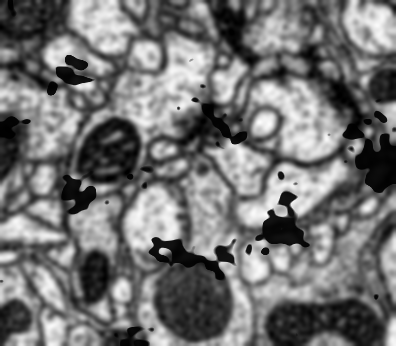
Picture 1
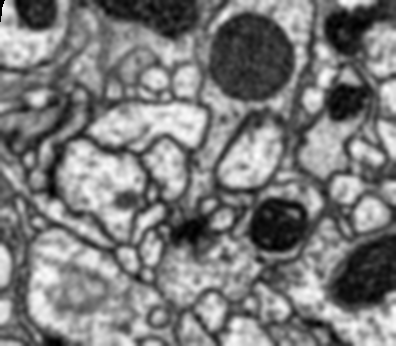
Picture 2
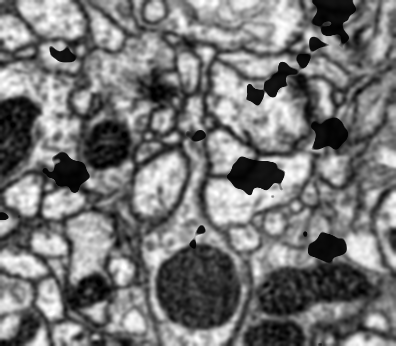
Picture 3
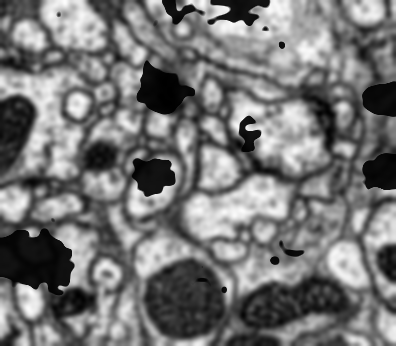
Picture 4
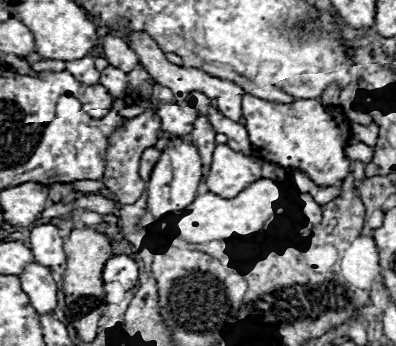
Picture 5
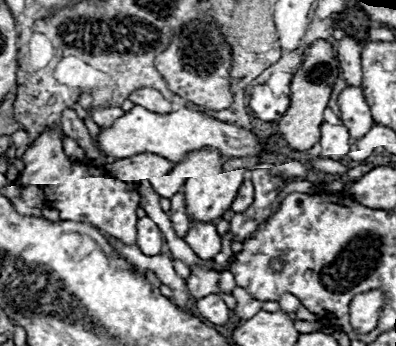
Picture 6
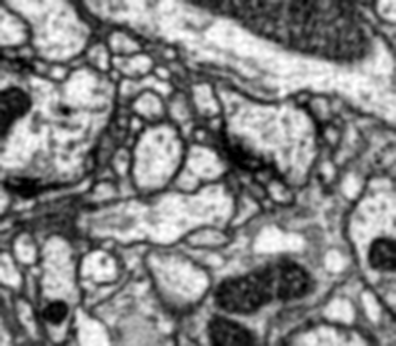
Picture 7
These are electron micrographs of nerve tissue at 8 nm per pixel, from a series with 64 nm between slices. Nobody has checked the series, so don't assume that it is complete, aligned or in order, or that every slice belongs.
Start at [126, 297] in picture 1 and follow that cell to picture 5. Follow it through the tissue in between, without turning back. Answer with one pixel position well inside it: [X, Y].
[120, 269]

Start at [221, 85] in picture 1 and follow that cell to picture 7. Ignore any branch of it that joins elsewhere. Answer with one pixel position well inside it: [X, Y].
[203, 101]

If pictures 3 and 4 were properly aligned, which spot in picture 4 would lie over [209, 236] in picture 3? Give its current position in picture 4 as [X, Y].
[200, 249]

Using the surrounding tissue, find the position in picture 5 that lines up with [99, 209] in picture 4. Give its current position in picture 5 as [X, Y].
[117, 210]

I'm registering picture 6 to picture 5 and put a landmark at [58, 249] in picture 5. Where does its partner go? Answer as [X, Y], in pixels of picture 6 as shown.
[322, 137]

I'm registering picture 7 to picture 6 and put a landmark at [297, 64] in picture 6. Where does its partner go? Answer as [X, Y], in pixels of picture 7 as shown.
[83, 313]

